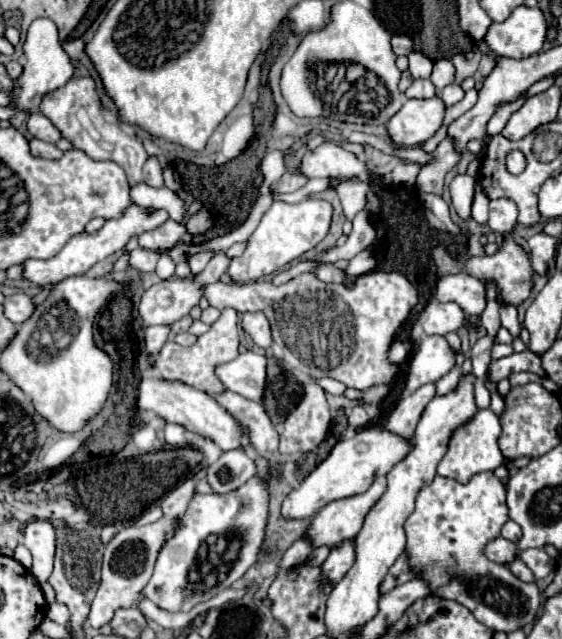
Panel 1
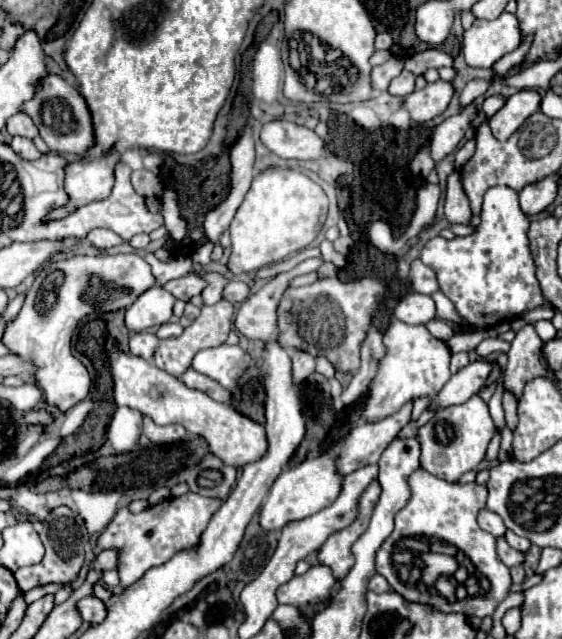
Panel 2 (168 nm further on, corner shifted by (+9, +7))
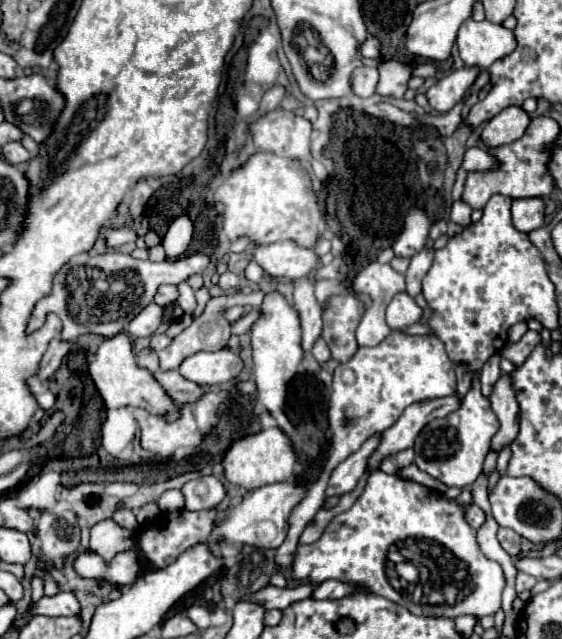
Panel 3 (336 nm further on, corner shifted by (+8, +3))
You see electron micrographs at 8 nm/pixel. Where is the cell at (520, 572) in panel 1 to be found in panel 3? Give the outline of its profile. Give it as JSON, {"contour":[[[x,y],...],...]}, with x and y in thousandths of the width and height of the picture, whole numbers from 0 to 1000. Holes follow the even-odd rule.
{"contour":[[[920,897],[920,903],[916,903],[916,922],[920,922],[920,928],[927,928],[927,925],[934,925],[934,922],[945,922],[948,915],[956,912],[956,906],[952,903],[945,903],[945,900],[938,900],[938,897]]]}

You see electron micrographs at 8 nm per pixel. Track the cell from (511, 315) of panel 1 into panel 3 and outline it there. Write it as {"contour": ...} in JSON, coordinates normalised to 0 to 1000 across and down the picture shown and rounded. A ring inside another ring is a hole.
{"contour":[[[856,579],[843,584],[838,609],[824,624],[820,640],[799,646],[795,653],[770,656],[738,687],[742,731],[799,762],[831,762],[852,746],[874,687],[884,678],[884,653],[870,634],[870,624],[856,615],[854,587]]]}

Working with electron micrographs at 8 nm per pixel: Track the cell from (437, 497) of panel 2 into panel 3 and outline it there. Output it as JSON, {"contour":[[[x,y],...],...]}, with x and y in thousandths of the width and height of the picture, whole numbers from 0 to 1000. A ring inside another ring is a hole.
{"contour":[[[671,734],[621,800],[596,806],[560,850],[528,856],[521,906],[553,906],[553,912],[571,912],[582,906],[639,912],[649,919],[649,928],[689,934],[728,953],[735,962],[778,966],[778,956],[802,969],[817,962],[877,962],[891,950],[891,928],[902,906],[891,884],[856,865],[849,831],[827,812],[831,793],[835,790],[820,790],[813,781],[799,781],[742,753],[724,753],[710,743],[689,743]],[[699,865],[714,865],[717,878],[731,878],[753,894],[756,887],[770,894],[778,894],[778,887],[799,894],[824,890],[824,903],[835,906],[842,919],[824,941],[810,944],[806,950],[767,947],[753,934],[756,922],[749,912],[724,915],[710,906],[699,890]]]}

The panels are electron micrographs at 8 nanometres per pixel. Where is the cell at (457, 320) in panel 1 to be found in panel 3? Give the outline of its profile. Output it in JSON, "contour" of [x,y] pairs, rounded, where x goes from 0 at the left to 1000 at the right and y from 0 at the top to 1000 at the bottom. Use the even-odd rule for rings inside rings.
{"contour":[[[706,459],[699,465],[699,471],[689,477],[685,496],[689,496],[689,509],[696,515],[717,518],[717,515],[738,509],[753,496],[753,484],[724,459]]]}

